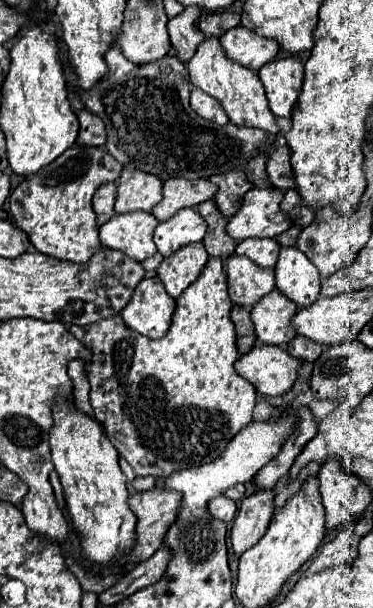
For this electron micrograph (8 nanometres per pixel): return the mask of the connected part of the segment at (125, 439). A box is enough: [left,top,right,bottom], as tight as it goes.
[71,257,257,479]

